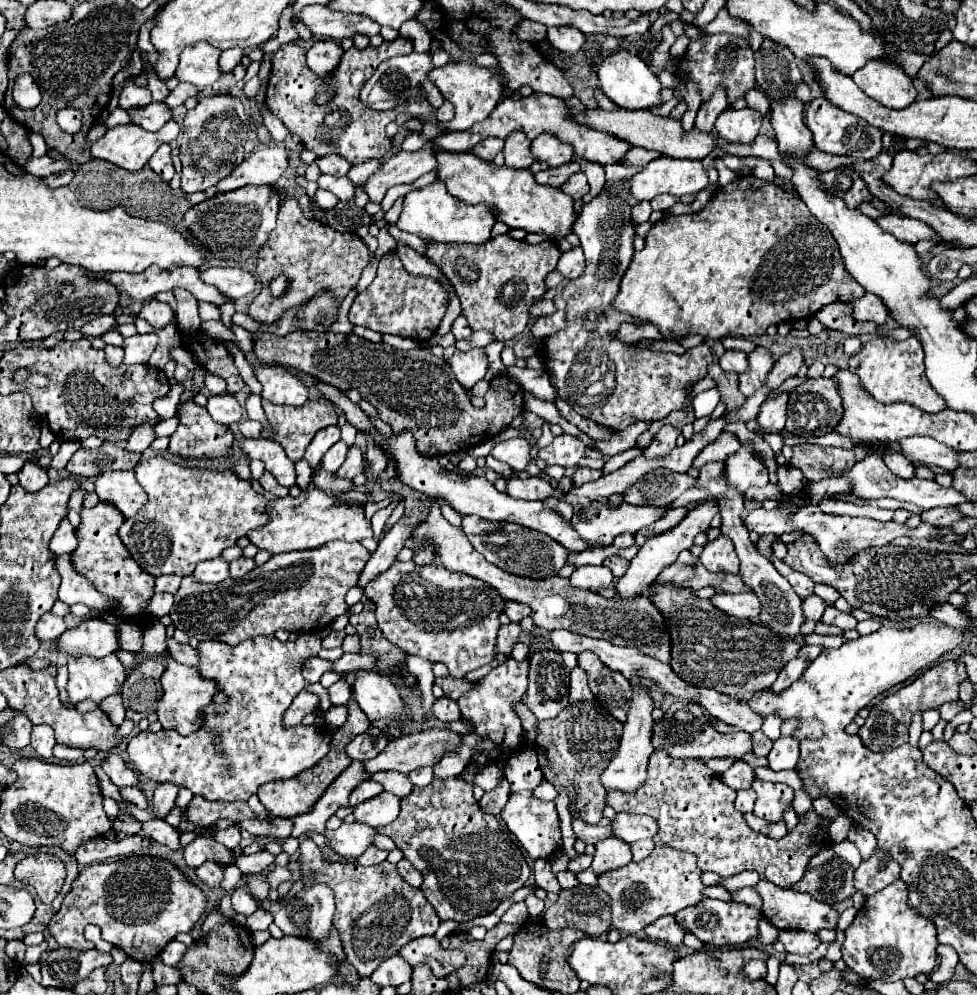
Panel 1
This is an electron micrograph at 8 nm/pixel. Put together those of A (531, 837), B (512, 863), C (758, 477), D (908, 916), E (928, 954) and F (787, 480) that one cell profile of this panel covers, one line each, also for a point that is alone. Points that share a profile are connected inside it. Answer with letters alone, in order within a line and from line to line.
A
B
C
D E
F

